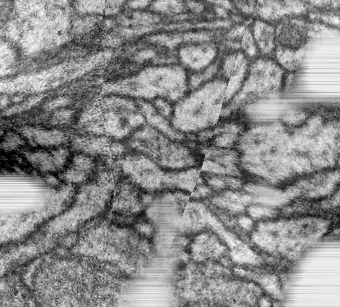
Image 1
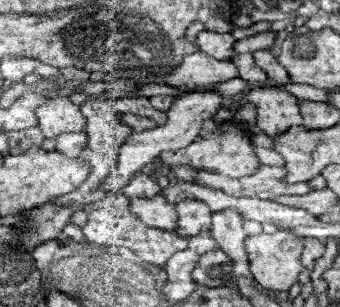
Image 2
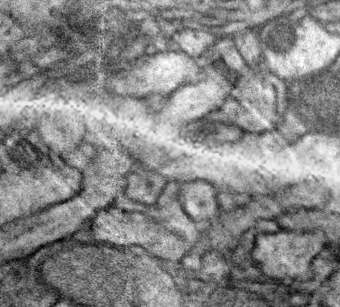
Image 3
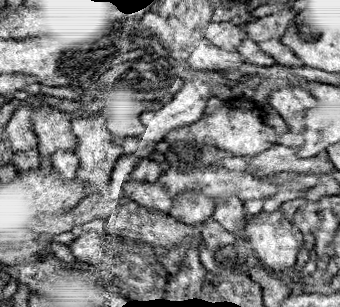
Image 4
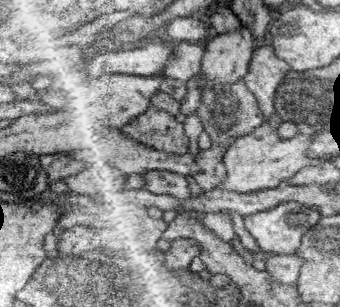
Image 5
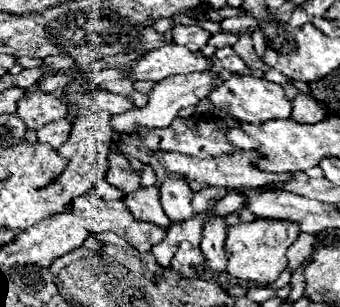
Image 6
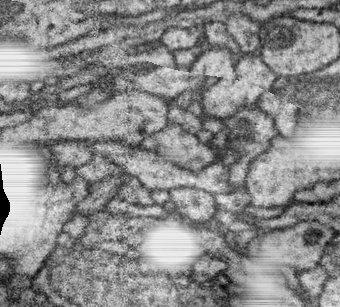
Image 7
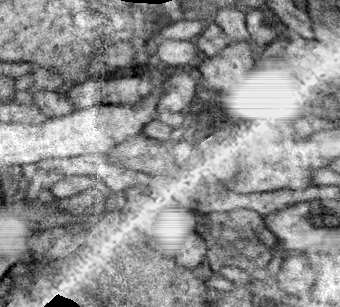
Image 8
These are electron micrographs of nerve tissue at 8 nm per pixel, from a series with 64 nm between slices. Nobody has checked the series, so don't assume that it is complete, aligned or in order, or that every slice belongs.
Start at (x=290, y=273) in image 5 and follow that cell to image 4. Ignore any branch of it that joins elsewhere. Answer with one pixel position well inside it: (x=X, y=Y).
(x=306, y=216)

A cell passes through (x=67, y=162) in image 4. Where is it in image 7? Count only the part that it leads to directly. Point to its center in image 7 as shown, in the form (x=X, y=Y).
(x=97, y=170)

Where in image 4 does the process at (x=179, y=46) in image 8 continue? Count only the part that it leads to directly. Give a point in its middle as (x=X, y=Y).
(x=228, y=37)

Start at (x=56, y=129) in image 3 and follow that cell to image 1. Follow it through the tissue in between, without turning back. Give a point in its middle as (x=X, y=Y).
(x=43, y=161)

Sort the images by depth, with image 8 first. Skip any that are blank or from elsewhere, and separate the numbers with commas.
8, 5, 7, 1, 3, 6, 2, 4

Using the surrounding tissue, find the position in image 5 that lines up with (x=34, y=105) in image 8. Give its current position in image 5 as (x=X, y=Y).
(x=58, y=98)

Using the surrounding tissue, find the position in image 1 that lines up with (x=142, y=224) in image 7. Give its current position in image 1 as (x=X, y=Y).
(x=120, y=238)

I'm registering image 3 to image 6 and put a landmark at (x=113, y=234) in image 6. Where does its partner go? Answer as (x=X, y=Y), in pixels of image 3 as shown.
(x=140, y=247)

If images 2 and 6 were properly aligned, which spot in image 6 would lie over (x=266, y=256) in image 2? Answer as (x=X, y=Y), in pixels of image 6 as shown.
(x=247, y=251)

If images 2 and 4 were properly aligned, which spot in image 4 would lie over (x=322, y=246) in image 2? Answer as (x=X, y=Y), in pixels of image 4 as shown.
(x=320, y=218)

